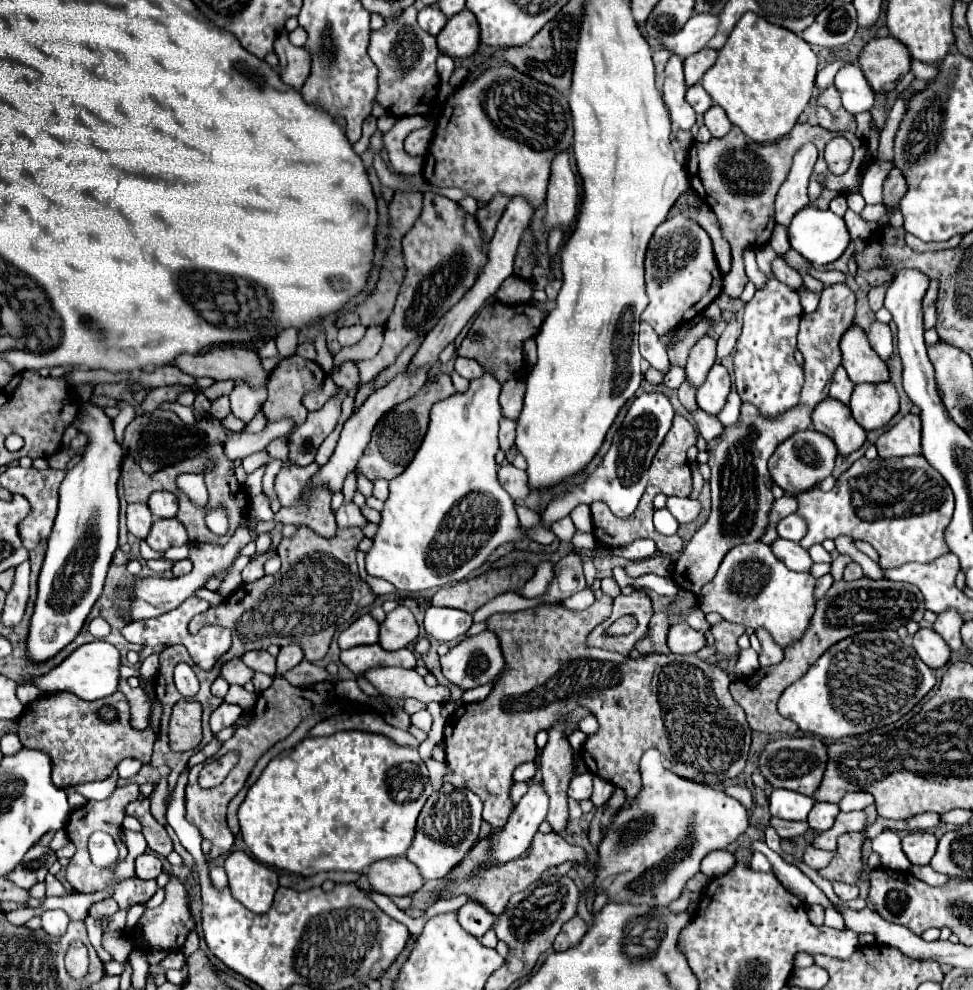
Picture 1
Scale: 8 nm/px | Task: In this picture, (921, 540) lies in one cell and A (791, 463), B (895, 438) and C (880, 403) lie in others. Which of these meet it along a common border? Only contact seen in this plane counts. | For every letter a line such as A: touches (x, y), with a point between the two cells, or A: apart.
A: touches (805, 490)
B: touches (899, 457)
C: apart

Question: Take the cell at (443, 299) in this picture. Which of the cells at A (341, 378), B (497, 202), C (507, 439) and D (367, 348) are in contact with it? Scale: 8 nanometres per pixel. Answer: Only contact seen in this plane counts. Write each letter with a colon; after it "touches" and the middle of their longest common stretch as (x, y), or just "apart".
A: touches (357, 373)
B: touches (479, 228)
C: apart
D: touches (377, 352)

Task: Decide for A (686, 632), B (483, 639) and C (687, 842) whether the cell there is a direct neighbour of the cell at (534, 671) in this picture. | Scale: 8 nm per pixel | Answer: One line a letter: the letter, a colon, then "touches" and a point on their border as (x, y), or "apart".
A: touches (683, 654)
B: touches (500, 650)
C: touches (667, 769)

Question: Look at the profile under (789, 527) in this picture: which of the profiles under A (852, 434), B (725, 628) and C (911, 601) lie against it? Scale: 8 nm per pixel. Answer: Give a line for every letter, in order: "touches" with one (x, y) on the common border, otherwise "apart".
A: apart
B: apart
C: apart

